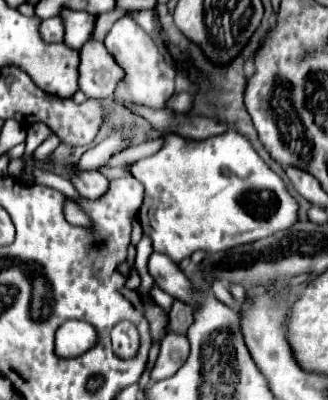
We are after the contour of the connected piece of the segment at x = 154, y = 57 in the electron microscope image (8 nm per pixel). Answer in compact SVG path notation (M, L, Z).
M118 19L112 29L108 31L106 39L104 39L106 49L110 51L110 55L114 55L114 59L118 61L118 65L126 71L126 77L122 79L122 83L116 89L116 97L122 101L138 101L150 107L164 107L166 97L172 95L174 89L174 77L176 77L176 69L172 67L170 61L166 61L156 43L152 41L152 37L132 19Z

